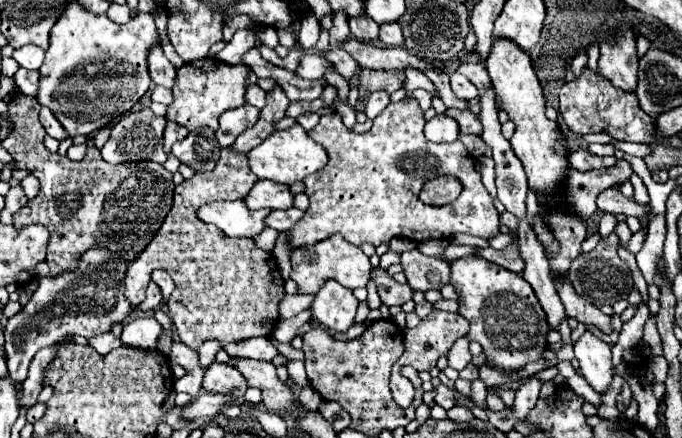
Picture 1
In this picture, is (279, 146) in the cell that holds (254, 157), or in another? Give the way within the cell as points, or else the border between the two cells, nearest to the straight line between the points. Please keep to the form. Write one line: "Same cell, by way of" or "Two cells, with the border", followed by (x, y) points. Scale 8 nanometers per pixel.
Same cell, by way of (266, 153)

